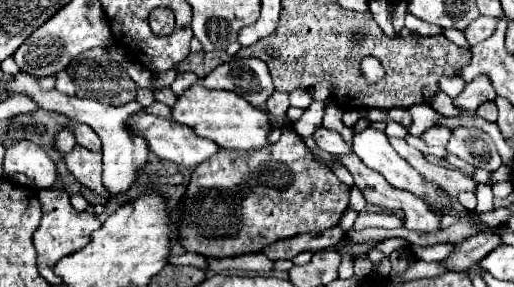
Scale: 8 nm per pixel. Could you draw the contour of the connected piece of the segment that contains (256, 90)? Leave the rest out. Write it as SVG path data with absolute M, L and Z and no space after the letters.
M255 57L233 59L231 63L219 65L203 79L203 85L207 89L233 91L255 107L265 105L275 91L267 65Z

